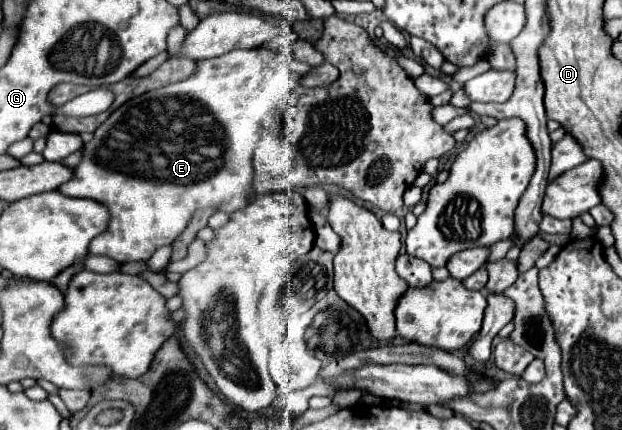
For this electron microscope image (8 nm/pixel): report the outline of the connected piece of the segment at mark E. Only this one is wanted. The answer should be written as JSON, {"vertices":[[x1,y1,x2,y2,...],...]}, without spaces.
{"vertices":[[252,48,252,49,238,49,234,52,228,52,224,56,218,58,208,58,208,60,198,60,196,62,196,72,180,82,174,82,170,86,146,92,138,98,128,100,126,104,122,104,118,110,114,110,110,114,110,118,94,132,94,138,84,144,84,160,80,162,80,166,74,168,74,176,72,180,68,180,66,184,62,184,58,190,66,196,74,196,74,198,92,198,96,202,102,202,108,206,110,210,110,224,108,230,102,232,100,236,96,236,90,244,90,252,92,254,102,254,102,256,110,256,118,262,134,262,134,260,150,260,150,256,166,244,172,244,188,226,190,218,194,216,196,210,204,210,204,208,220,208,224,204,222,198,228,198,228,214,244,208,252,196,252,178,254,178,254,154,258,150,258,142,262,138,262,134,251,134,250,124,258,124,258,120,266,124,266,120,282,120,282,140,286,140,284,136,284,114,288,110,288,100,292,96,292,92,296,88,303,88,297,85,286,85,285,78,288,78,288,62,293,60,292,53,278,52,278,50,268,50,268,48]]}

